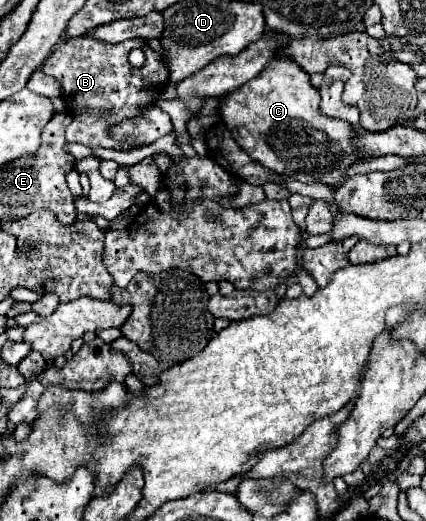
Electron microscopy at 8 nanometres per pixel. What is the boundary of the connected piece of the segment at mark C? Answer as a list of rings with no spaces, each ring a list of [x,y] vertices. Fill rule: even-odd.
[[[284,39],[284,45],[254,79],[222,97],[220,115],[234,141],[260,165],[302,183],[326,183],[332,187],[352,165],[348,135],[352,135],[354,127],[320,113],[318,89],[310,85],[308,73],[282,53],[288,49],[288,41]]]

